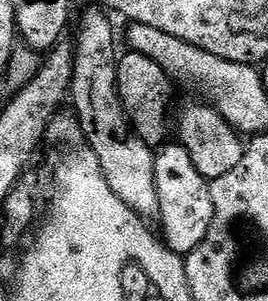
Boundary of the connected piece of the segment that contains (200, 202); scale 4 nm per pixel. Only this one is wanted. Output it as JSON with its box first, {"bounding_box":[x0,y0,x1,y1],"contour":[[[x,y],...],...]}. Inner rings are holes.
{"bounding_box":[154,142,214,258],"contour":[[[179,142],[165,143],[155,153],[154,186],[158,194],[158,221],[162,239],[172,252],[187,258],[198,246],[202,246],[202,238],[210,231],[210,222],[214,222],[214,202],[210,182],[202,174],[198,174],[198,166],[194,166],[194,158]]]}

